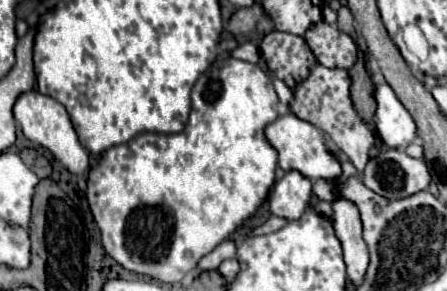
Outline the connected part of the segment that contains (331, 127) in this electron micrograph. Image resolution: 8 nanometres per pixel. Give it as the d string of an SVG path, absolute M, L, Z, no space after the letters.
M321 64L311 66L309 76L305 80L301 80L295 88L295 98L291 104L291 112L301 118L307 120L311 124L315 124L319 130L323 130L331 142L331 146L347 156L353 166L357 168L357 172L361 174L367 160L369 160L369 148L375 142L373 132L367 128L367 124L359 118L359 114L355 114L353 102L351 102L351 76L349 70L341 70L341 68L325 68Z

